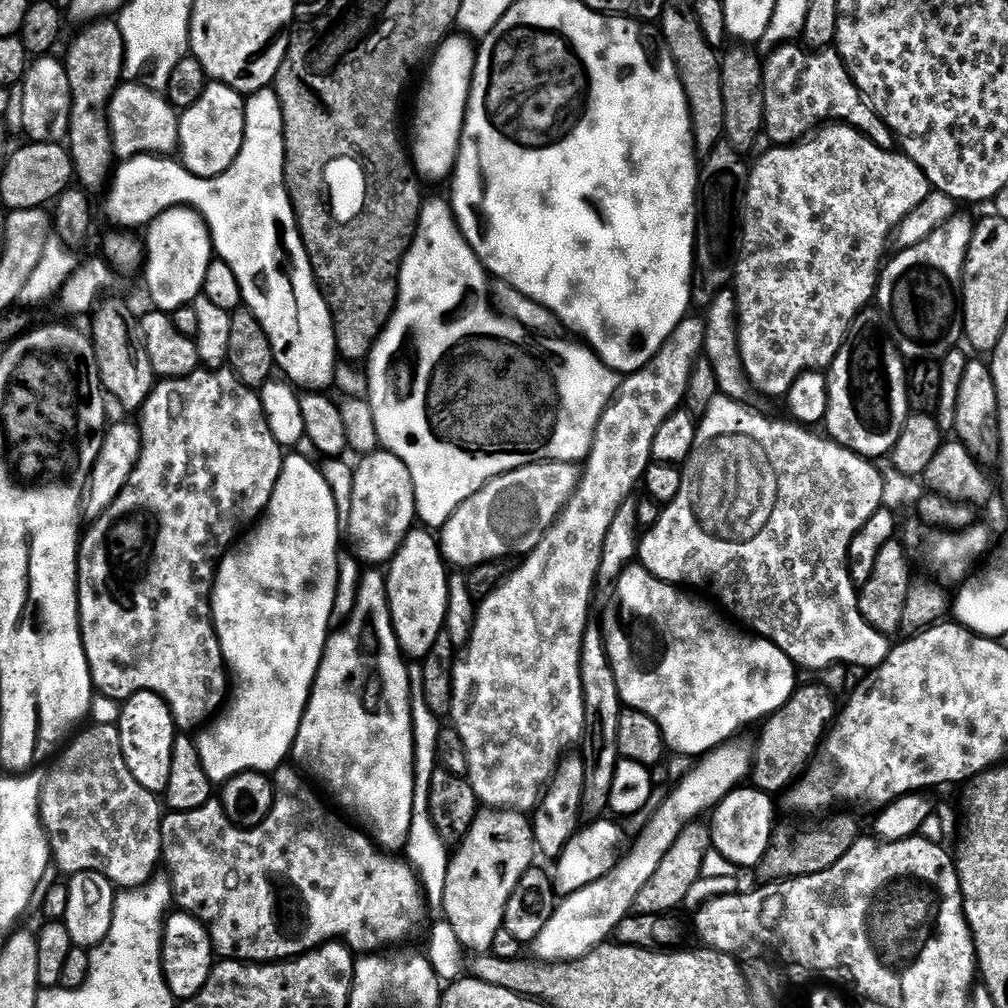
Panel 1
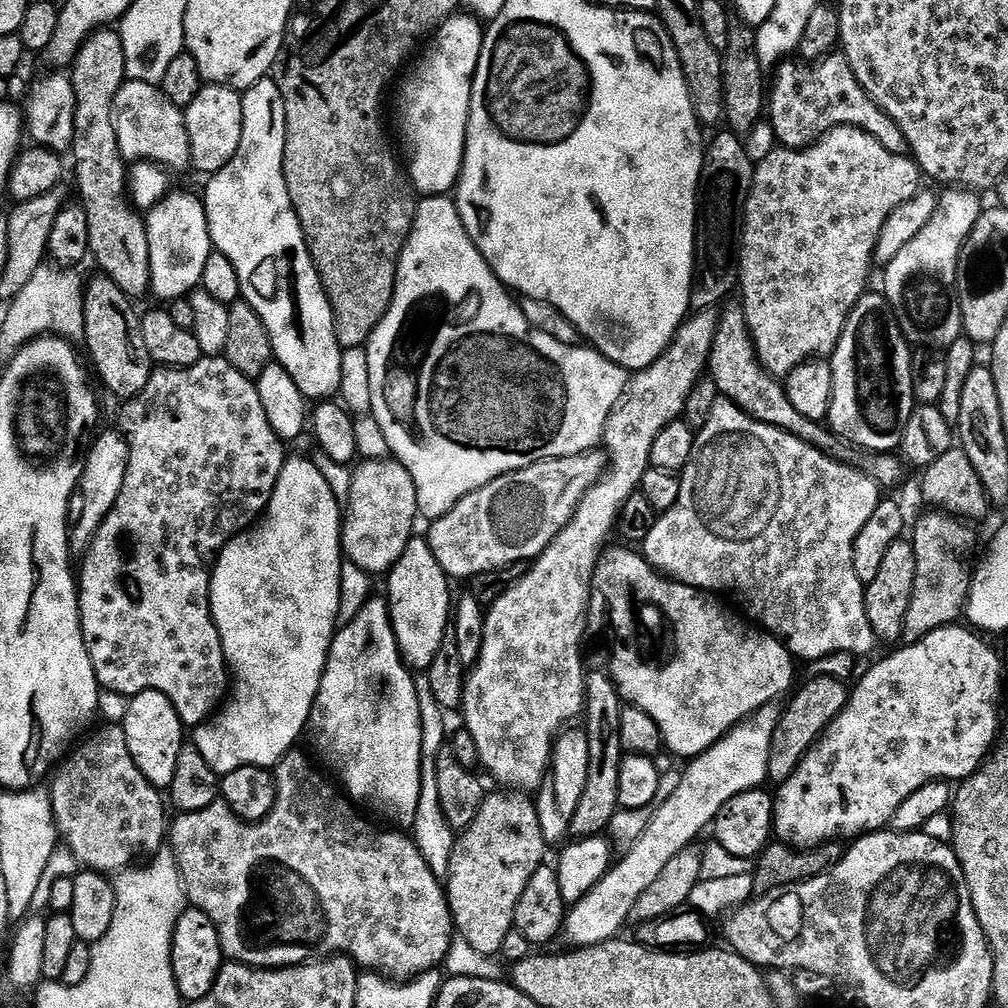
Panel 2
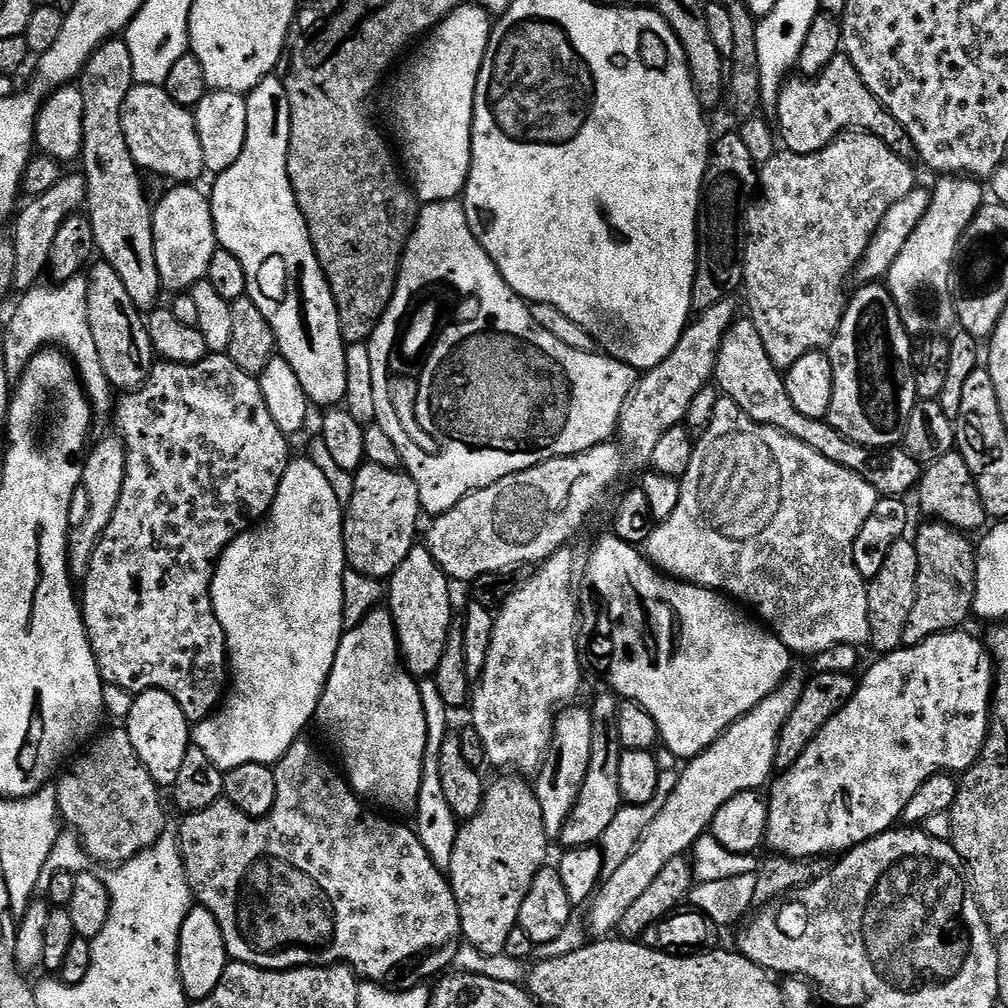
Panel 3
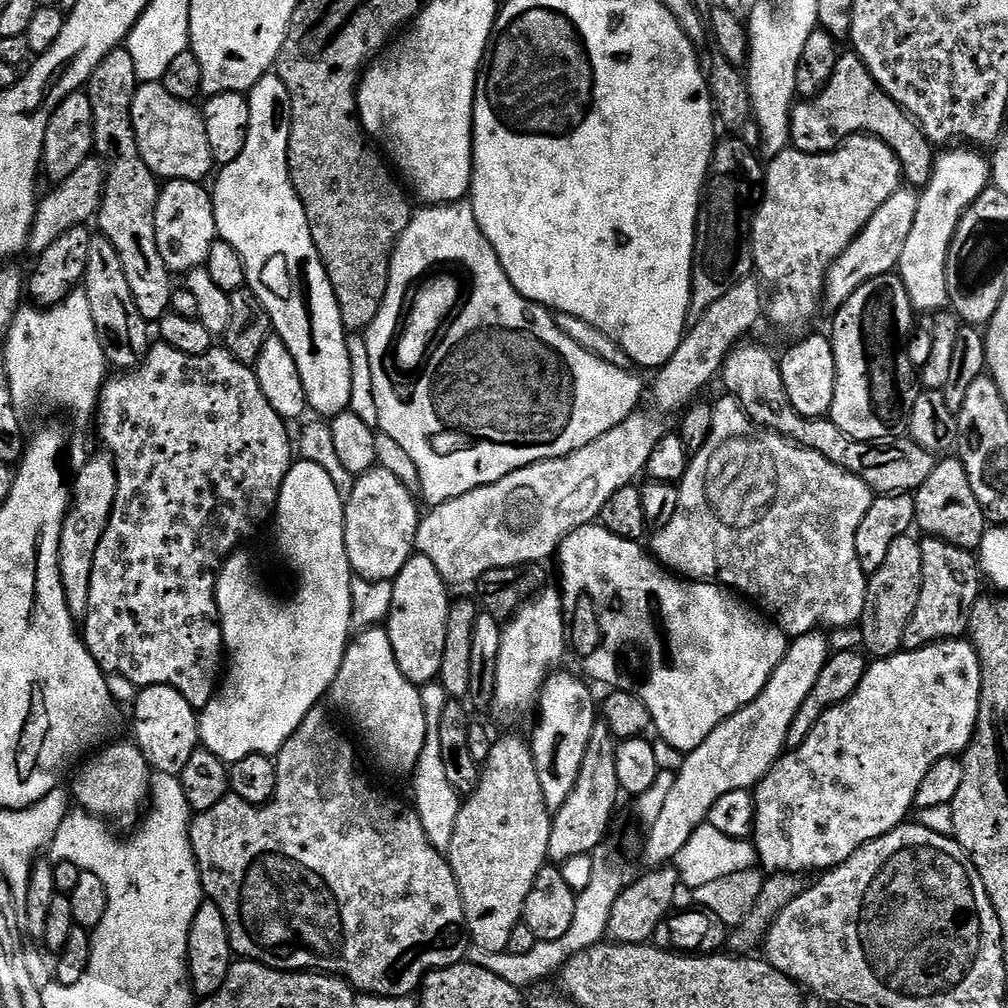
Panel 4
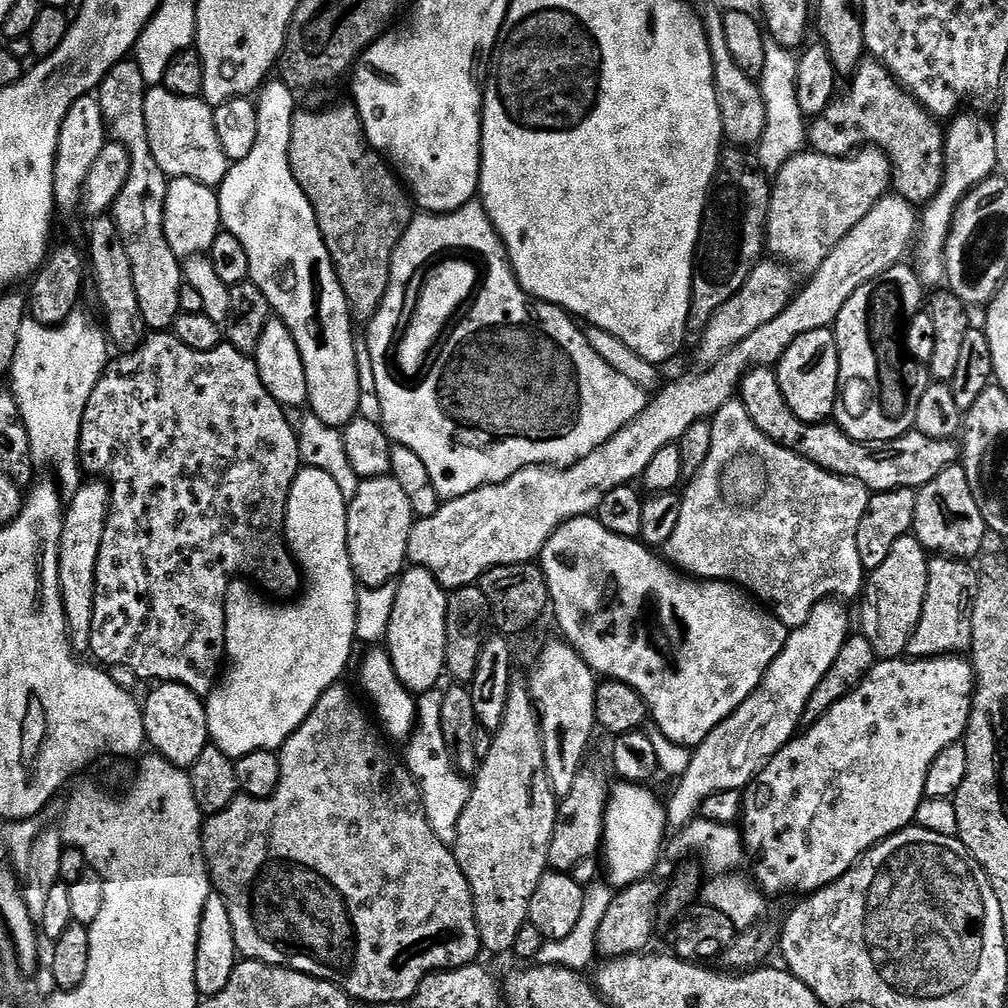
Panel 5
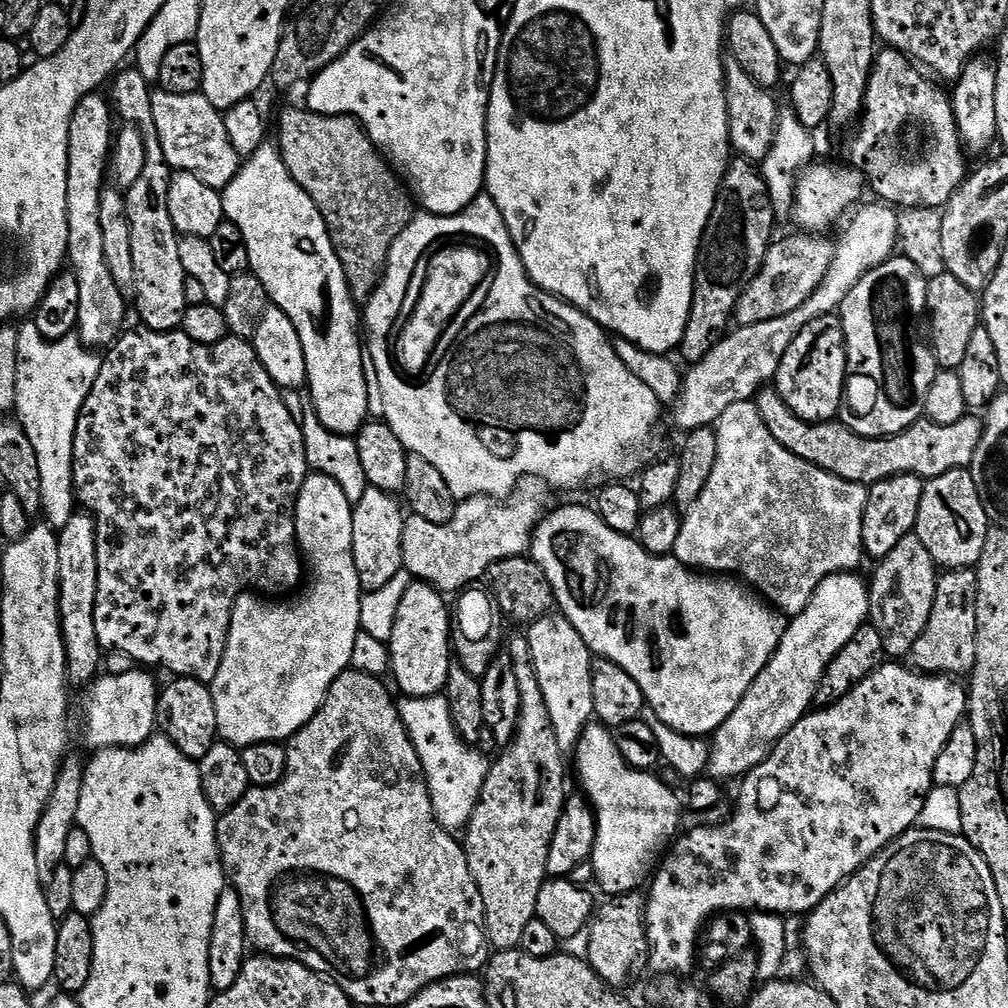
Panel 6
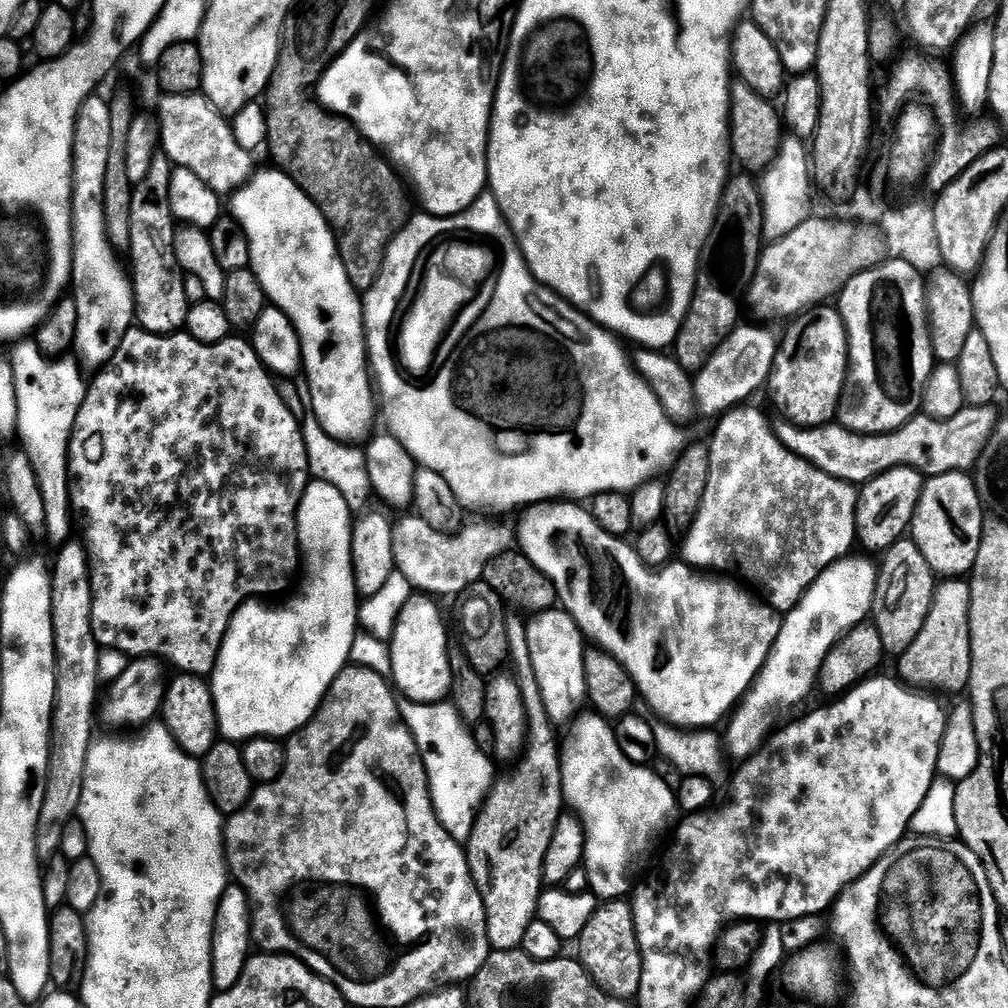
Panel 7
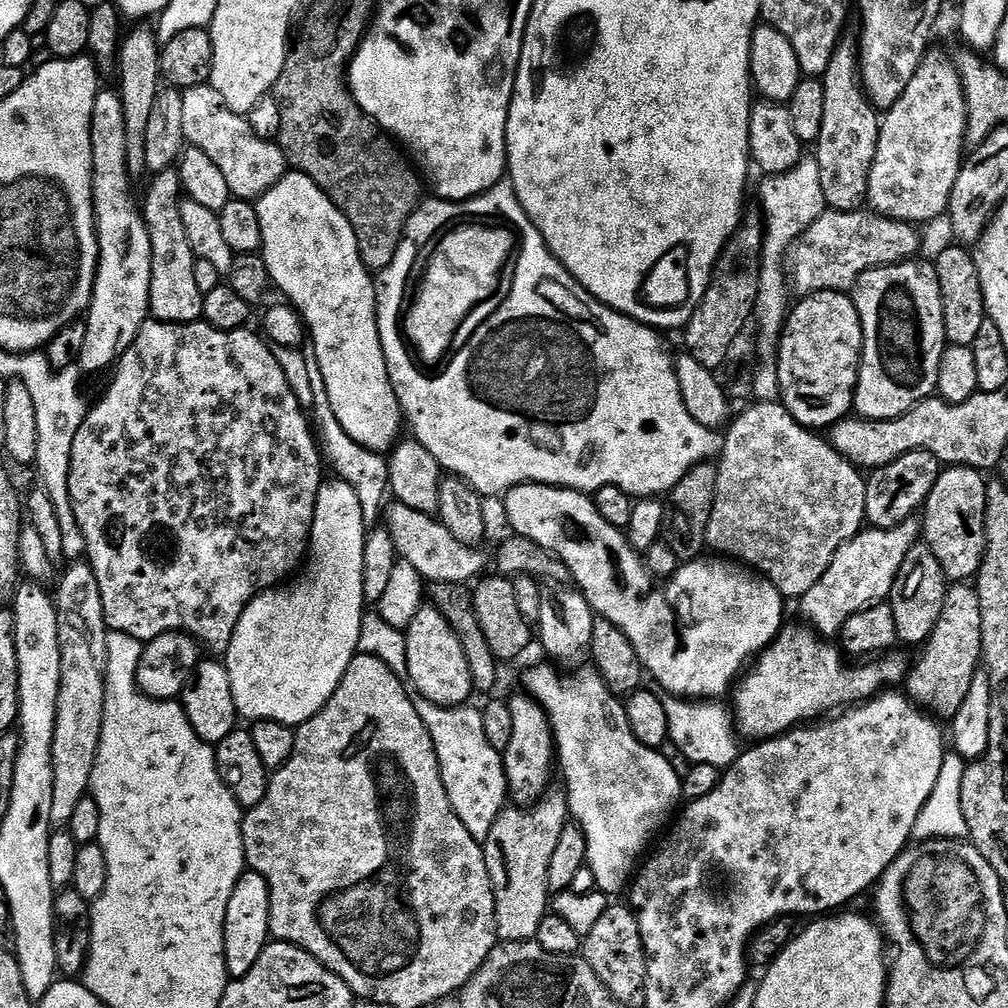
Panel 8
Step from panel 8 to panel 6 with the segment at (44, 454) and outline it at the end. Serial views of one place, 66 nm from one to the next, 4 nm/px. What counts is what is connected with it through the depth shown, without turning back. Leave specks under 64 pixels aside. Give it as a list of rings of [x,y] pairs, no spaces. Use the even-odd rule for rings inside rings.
[[[28,322],[25,328],[19,329],[14,412],[20,415],[18,423],[29,436],[34,453],[37,454],[38,474],[41,478],[42,516],[48,527],[53,530],[62,529],[66,522],[70,522],[75,509],[72,507],[77,507],[78,504],[76,489],[72,486],[74,434],[82,406],[100,373],[101,363],[101,357],[85,347],[79,335],[71,334],[60,340],[50,341],[43,338],[34,322]]]

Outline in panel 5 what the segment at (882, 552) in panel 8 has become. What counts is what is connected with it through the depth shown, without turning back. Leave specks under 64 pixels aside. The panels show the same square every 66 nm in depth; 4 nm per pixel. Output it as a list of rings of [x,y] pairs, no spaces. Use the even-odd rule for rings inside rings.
[[[821,602],[814,606],[810,618],[802,622],[802,626],[791,629],[788,634],[788,641],[782,646],[778,658],[768,668],[768,672],[760,680],[760,685],[748,695],[746,702],[738,706],[727,716],[724,721],[701,744],[696,745],[691,753],[692,761],[689,762],[689,769],[684,776],[679,777],[676,793],[666,800],[667,823],[676,830],[681,830],[688,823],[695,820],[700,810],[700,804],[704,799],[722,791],[743,790],[748,783],[760,773],[763,765],[767,764],[782,746],[786,746],[793,736],[797,735],[801,727],[806,702],[810,694],[814,694],[814,686],[826,678],[826,670],[834,666],[834,658],[838,658],[838,650],[848,641],[850,629],[848,629],[848,616],[844,613],[845,605],[840,602],[828,604]]]

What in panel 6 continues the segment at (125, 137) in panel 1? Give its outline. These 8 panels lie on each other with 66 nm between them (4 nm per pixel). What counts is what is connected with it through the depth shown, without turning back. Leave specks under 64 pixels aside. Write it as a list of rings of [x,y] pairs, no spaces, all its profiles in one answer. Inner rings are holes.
[[[159,90],[152,93],[152,117],[156,127],[156,137],[160,139],[162,154],[169,168],[176,172],[196,175],[210,190],[223,190],[240,172],[242,157],[230,146],[221,109],[215,108],[200,92],[194,94],[170,94]]]

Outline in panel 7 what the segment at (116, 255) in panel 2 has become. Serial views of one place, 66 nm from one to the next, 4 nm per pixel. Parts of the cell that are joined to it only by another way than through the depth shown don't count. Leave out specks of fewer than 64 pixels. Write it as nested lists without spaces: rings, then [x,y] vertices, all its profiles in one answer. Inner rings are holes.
[[[157,154],[144,181],[132,190],[132,222],[135,227],[130,245],[130,279],[135,295],[135,323],[160,336],[181,331],[187,325],[190,307],[184,289],[184,276],[176,263],[175,234],[178,228],[168,205],[173,169],[174,165],[167,156]]]

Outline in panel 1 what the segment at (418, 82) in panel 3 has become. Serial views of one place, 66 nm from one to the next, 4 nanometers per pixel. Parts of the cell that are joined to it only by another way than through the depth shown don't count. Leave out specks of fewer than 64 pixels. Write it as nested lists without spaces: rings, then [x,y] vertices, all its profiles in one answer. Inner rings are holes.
[[[450,34],[440,43],[427,65],[428,77],[416,100],[416,133],[410,136],[410,155],[417,173],[425,181],[447,181],[456,167],[477,54],[477,49],[470,48],[467,42],[461,35]]]

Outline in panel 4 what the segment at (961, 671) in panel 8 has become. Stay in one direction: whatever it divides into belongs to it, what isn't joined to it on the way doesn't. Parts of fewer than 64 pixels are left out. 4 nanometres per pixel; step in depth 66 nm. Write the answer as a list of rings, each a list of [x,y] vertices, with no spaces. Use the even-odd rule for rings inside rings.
[[[925,535],[920,540],[922,550],[922,594],[914,606],[914,618],[906,626],[904,648],[924,648],[937,640],[954,640],[968,631],[972,607],[982,595],[982,573],[975,551],[960,548],[941,536]]]

